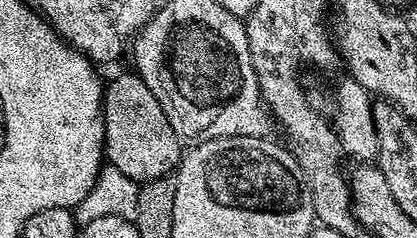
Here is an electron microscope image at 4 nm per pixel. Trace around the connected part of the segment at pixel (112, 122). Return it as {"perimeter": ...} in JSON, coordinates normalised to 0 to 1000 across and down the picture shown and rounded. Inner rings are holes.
{"perimeter":[[[326,303],[290,307],[247,374],[252,496],[252,660],[295,735],[324,765],[369,761],[403,744],[434,689],[436,580],[410,534],[381,416],[362,399],[362,366]]]}

